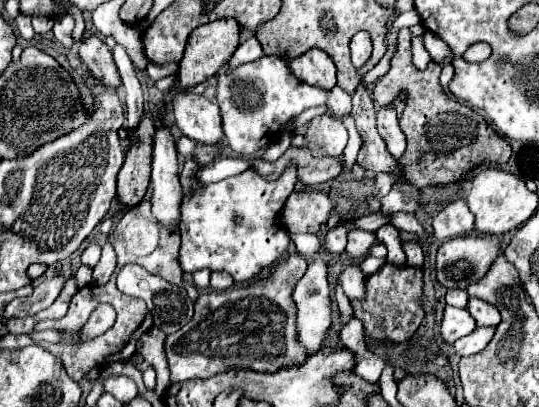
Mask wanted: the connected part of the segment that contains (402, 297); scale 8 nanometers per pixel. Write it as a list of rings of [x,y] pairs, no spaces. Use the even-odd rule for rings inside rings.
[[[384,264],[376,274],[366,278],[366,298],[360,302],[352,302],[354,316],[362,320],[366,332],[378,342],[378,320],[384,322],[382,336],[388,336],[390,342],[400,344],[414,338],[414,332],[418,330],[424,310],[420,306],[422,298],[422,268],[412,266],[392,266]]]

